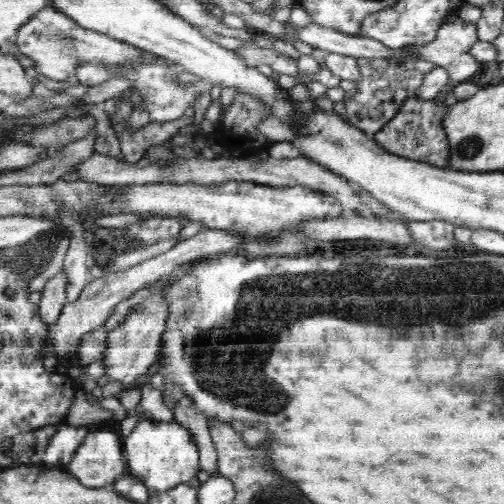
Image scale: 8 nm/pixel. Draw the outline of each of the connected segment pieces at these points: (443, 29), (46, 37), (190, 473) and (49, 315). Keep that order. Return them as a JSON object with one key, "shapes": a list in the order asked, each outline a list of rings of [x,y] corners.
{"shapes":[[[[457,19],[455,23],[442,24],[437,33],[436,38],[432,42],[428,42],[428,44],[412,45],[412,48],[409,49],[411,56],[444,68],[444,70],[448,71],[449,81],[455,84],[473,80],[474,77],[481,73],[480,62],[474,60],[474,57],[469,53],[472,46],[477,42],[476,24],[466,24]]],[[[54,6],[38,10],[32,18],[28,18],[28,22],[24,22],[20,26],[20,30],[17,32],[17,45],[18,50],[34,62],[33,68],[36,72],[42,74],[44,78],[56,80],[56,82],[77,76],[76,68],[88,60],[120,66],[120,64],[130,62],[130,60],[131,62],[138,62],[142,58],[148,58],[148,51],[135,48],[126,42],[116,40],[116,38],[85,29]]],[[[143,418],[137,422],[130,434],[122,439],[123,454],[126,454],[130,474],[158,492],[187,483],[201,470],[194,435],[175,420],[166,422]]],[[[61,270],[54,278],[48,280],[41,291],[39,312],[42,322],[48,327],[51,327],[58,320],[67,304],[66,286],[68,286],[67,273],[66,270]]]]}

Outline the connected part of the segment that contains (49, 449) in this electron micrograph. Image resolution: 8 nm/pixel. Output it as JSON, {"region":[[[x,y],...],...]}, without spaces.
{"region":[[[67,423],[61,424],[44,451],[43,465],[67,466],[88,433],[90,432],[87,426],[75,427]]]}

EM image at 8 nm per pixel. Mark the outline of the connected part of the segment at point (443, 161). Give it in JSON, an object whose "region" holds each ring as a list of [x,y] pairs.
{"region":[[[416,96],[408,97],[402,101],[396,116],[372,135],[372,140],[376,141],[380,148],[398,157],[448,170],[448,140],[441,124],[448,110],[450,107],[446,102],[436,102],[434,99],[422,100]]]}

